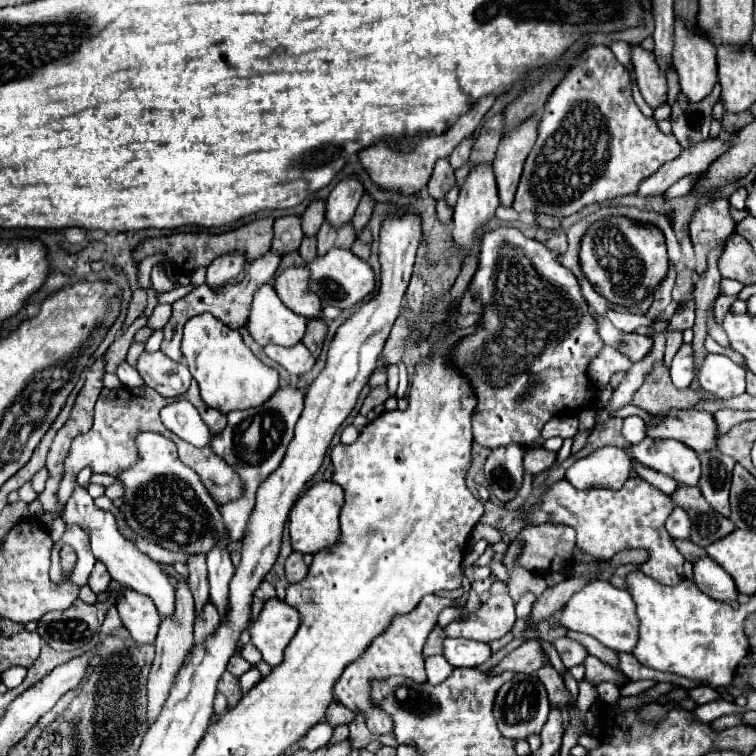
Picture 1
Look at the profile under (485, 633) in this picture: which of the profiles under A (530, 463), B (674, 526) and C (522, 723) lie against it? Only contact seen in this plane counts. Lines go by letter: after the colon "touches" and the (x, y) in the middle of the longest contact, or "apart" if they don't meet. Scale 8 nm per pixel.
A: apart
B: apart
C: apart

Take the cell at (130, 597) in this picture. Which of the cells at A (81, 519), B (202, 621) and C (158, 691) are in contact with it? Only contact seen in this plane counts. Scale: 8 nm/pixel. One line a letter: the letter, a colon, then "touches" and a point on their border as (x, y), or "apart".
A: touches (148, 596)
B: apart
C: touches (157, 632)

